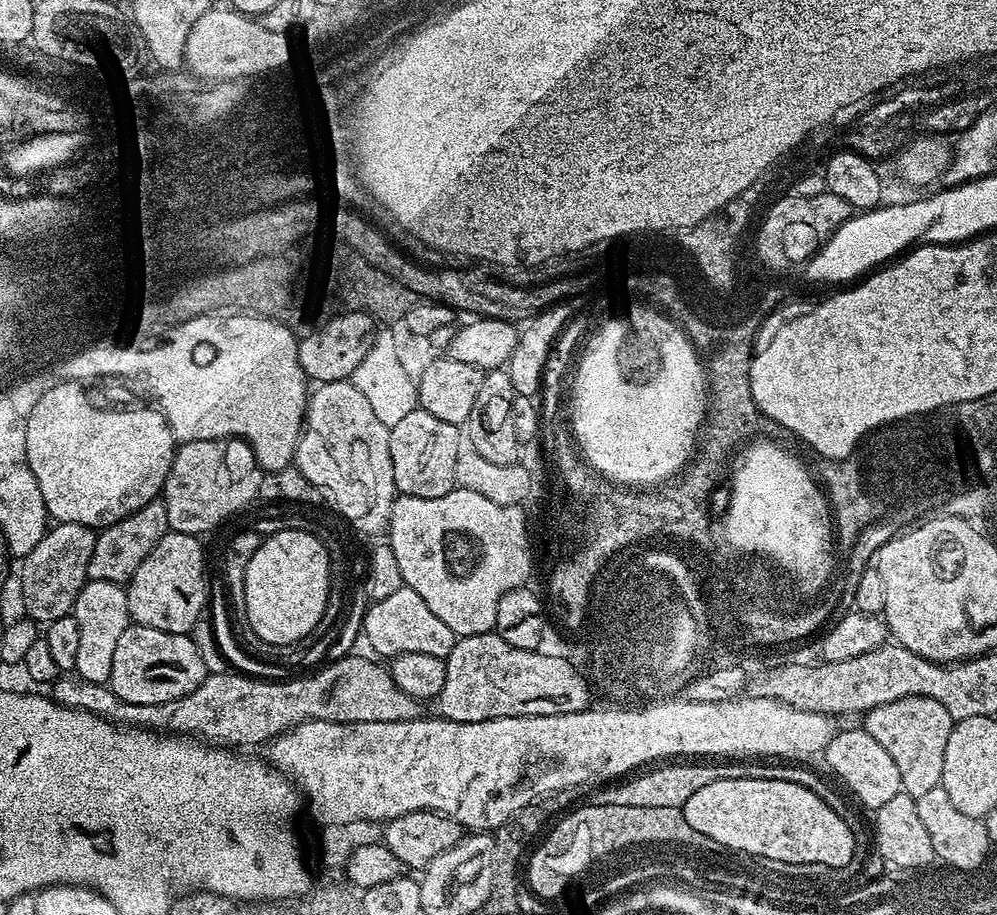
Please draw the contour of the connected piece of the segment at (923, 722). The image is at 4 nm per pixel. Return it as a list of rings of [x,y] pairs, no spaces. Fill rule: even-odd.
[[[916,696],[916,702],[912,704],[912,724],[910,726],[908,724],[906,726],[890,726],[890,728],[886,728],[886,736],[884,736],[880,732],[882,730],[882,726],[880,726],[882,710],[884,710],[884,705],[878,705],[865,711],[863,730],[894,752],[898,764],[905,767],[907,771],[913,769],[919,777],[918,780],[923,789],[939,785],[946,769],[949,736],[951,736],[956,723],[953,713],[939,700]]]

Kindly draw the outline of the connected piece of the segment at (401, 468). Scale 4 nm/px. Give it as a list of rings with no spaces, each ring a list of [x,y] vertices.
[[[415,410],[391,428],[389,438],[394,486],[399,495],[442,498],[456,487],[454,462],[458,462],[458,454],[462,451],[462,432],[457,425],[442,422],[423,410]]]

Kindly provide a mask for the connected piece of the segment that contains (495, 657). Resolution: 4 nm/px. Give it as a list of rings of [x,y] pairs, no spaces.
[[[494,630],[461,636],[446,661],[446,680],[438,703],[439,712],[452,721],[486,721],[498,717],[556,716],[589,707],[588,680],[559,654],[526,651],[510,646]]]

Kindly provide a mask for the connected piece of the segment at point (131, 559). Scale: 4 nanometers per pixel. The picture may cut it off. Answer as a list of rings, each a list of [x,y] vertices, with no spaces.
[[[157,498],[142,506],[142,510],[114,522],[109,528],[99,529],[94,542],[94,554],[90,554],[89,580],[105,580],[118,585],[131,580],[134,570],[142,566],[146,554],[150,554],[150,550],[154,550],[156,543],[164,537],[168,528],[166,514],[163,499]]]

